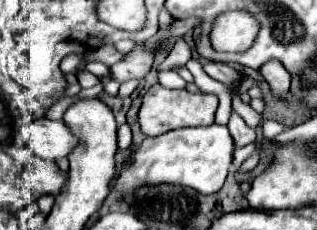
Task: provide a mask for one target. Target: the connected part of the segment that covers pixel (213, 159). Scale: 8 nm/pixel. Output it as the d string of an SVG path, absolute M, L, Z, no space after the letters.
M208 125L194 129L176 129L164 133L162 137L146 137L136 151L132 151L132 161L122 167L114 189L122 193L132 193L140 187L156 185L180 185L196 189L202 195L212 195L222 189L232 163L234 141L224 125Z

